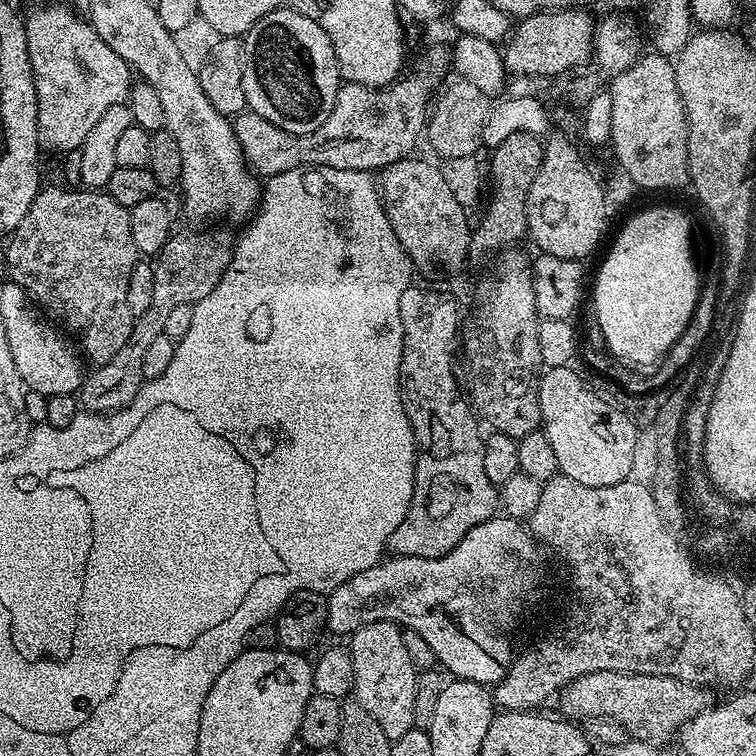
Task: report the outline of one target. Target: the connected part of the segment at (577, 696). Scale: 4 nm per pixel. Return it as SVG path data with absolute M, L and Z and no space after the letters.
M602 670L582 674L577 680L570 681L559 693L558 701L565 712L561 713L573 721L600 720L609 716L613 725L624 720L632 732L644 739L661 740L661 737L667 737L672 740L684 725L713 707L712 694L709 689L687 684L678 678Z

